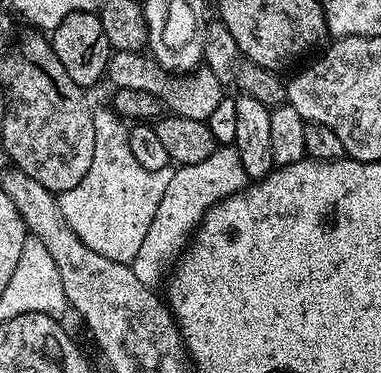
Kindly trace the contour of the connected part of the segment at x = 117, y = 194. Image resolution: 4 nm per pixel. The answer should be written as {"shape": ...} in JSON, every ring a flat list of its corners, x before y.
{"shape":[[120,145,120,153,97,153,94,151,94,159,90,163,90,171,78,183,78,187,70,187,70,191,59,194,60,213,64,221,90,247,90,251,98,251,98,255,106,255,106,259,114,259,118,263,127,265,135,259,138,250,141,249,142,239,146,237,146,231,150,228,150,221,154,219,152,209,158,209,156,201,162,200,160,189,166,189,170,183,173,170,165,167,162,169,147,169,138,163,131,153,131,147,124,149]]}

